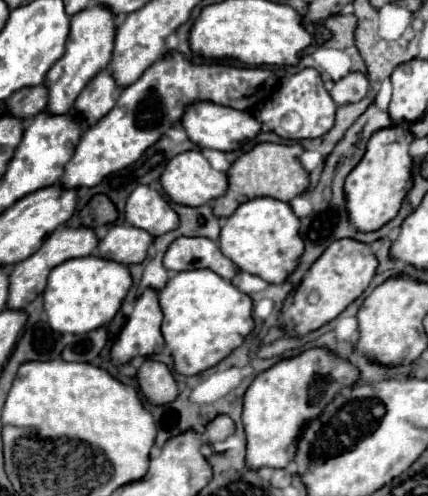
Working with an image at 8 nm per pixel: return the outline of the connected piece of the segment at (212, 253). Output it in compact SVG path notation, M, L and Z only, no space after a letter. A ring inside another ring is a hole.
M178 237L164 255L164 267L170 271L212 269L224 279L236 275L234 263L222 255L220 247L206 237Z

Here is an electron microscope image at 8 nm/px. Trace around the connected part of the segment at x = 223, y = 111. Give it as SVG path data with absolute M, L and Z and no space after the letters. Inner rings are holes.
M198 101L198 103L188 103L182 113L182 127L188 133L188 139L196 143L198 147L206 149L216 149L216 151L236 151L244 141L250 141L258 135L260 123L256 121L254 115L246 111L238 111L232 107L216 105L212 101Z

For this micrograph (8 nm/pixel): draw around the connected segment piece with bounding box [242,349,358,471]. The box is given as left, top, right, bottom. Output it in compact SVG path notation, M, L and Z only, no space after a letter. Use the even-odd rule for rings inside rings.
M308 349L298 357L284 359L268 371L254 377L244 393L242 423L246 431L246 467L258 471L262 467L282 469L296 453L296 439L306 421L334 399L336 391L358 381L358 369L346 359L328 353L326 349Z

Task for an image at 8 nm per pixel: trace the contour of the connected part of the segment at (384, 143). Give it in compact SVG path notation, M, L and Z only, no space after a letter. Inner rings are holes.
M400 125L376 131L368 141L366 155L346 177L346 213L356 231L378 231L398 215L402 199L412 187L412 157L408 155L412 139L412 133Z

